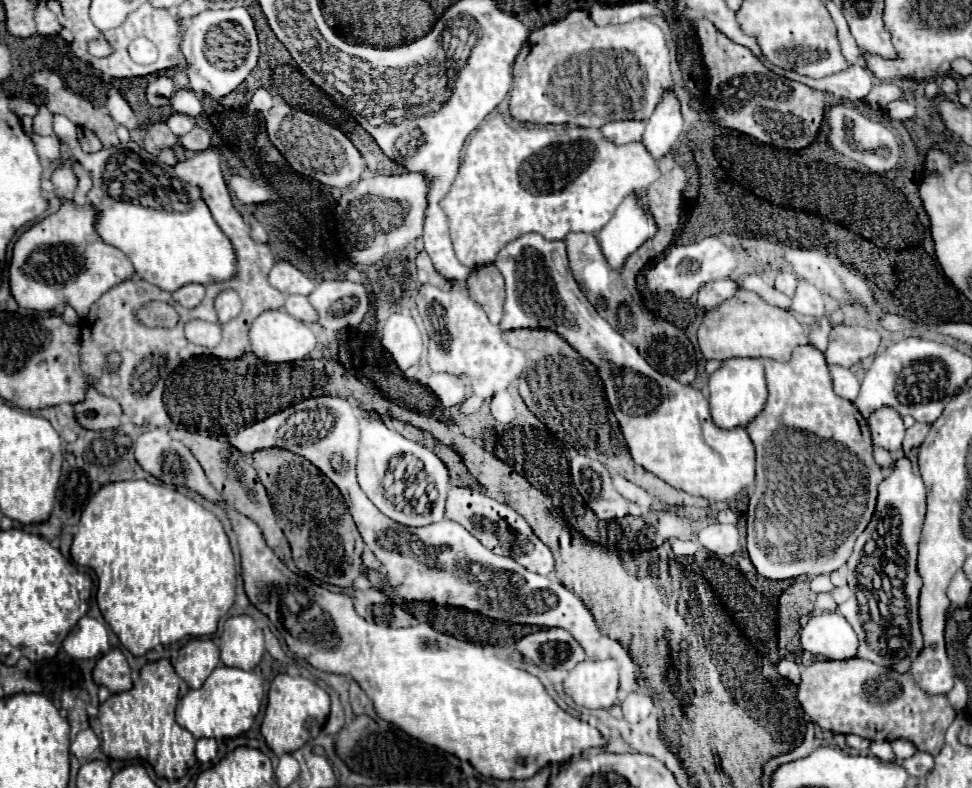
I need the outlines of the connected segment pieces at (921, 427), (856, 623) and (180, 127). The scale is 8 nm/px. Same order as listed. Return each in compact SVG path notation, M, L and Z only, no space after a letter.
M916 422L912 428L908 428L906 430L906 438L904 438L904 448L902 448L902 452L908 456L914 448L918 448L920 444L922 444L922 440L926 438L926 434L928 434L928 424L920 424L920 422Z
M904 456L904 458L896 460L890 476L886 476L886 480L878 488L878 506L876 506L872 524L880 524L880 520L886 518L886 516L896 516L898 538L900 538L900 544L906 550L906 562L908 562L908 566L906 566L908 578L906 578L904 594L908 594L908 610L912 610L912 654L908 654L908 658L904 658L904 662L892 662L892 658L880 658L880 654L876 654L876 650L868 650L868 642L864 642L864 630L860 630L860 616L856 614L856 598L848 598L844 604L838 606L838 612L848 620L848 624L858 634L858 640L860 640L858 658L870 660L870 662L880 664L880 666L886 666L886 668L890 668L894 672L900 672L900 674L906 674L910 670L912 662L918 658L918 654L924 648L924 644L922 644L922 630L920 630L920 618L918 618L918 598L920 598L920 590L922 590L922 578L918 574L918 564L916 564L916 560L918 560L918 542L920 542L920 530L922 530L924 514L926 514L926 490L924 490L924 482L922 482L918 470L912 468L912 462Z
M172 114L166 124L168 124L168 128L170 128L176 136L184 136L184 134L188 134L188 132L194 128L192 118L186 116L186 114Z

